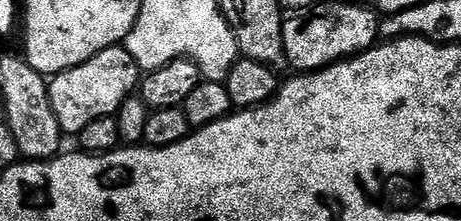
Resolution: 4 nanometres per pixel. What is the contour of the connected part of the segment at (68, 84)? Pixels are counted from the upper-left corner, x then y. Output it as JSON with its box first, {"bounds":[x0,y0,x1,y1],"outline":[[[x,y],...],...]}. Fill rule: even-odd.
{"bounds":[48,45,141,137],"outline":[[[123,45],[102,49],[102,53],[90,57],[90,61],[51,76],[48,84],[50,105],[54,105],[61,132],[65,136],[79,137],[90,121],[116,115],[121,105],[139,88],[141,78],[140,67]]]}

